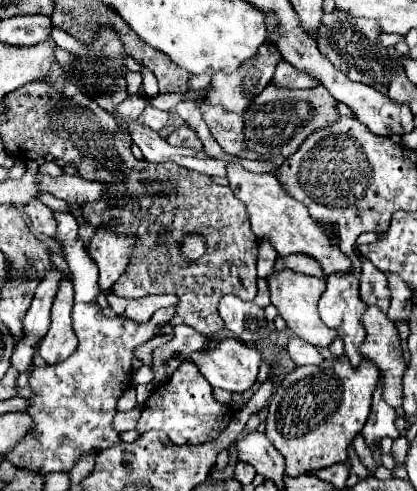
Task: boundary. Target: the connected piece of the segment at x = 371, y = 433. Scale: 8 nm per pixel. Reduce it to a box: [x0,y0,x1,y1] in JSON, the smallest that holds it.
[362,383,400,447]

